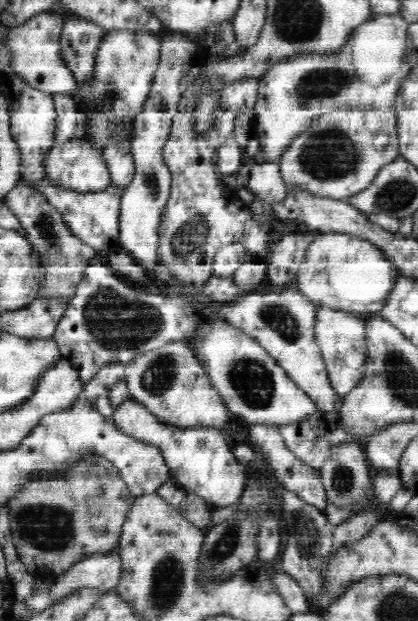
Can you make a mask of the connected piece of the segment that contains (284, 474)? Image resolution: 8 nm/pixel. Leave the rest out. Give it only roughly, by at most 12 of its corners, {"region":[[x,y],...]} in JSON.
{"region":[[254,424],[249,443],[284,489],[328,505],[318,470],[286,446],[277,425]]}

